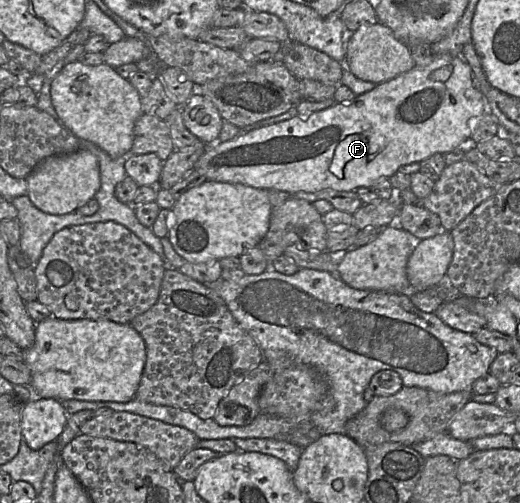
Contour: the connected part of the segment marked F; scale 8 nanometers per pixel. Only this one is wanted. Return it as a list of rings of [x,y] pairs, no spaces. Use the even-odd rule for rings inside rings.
[[[450,54],[433,55],[427,66],[415,66],[355,96],[351,102],[336,102],[327,109],[308,115],[243,131],[226,142],[207,144],[206,152],[195,163],[194,169],[208,180],[242,183],[289,194],[299,191],[313,193],[322,189],[355,191],[359,187],[369,187],[380,180],[389,179],[403,165],[421,162],[436,153],[445,154],[463,148],[486,112],[486,100],[473,85],[473,73],[468,63],[462,57]],[[442,67],[451,67],[449,78],[446,81],[433,80],[432,72]]]

